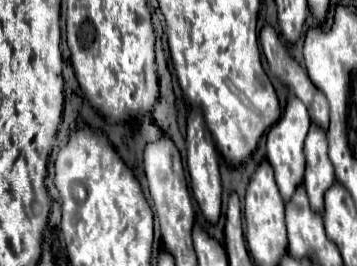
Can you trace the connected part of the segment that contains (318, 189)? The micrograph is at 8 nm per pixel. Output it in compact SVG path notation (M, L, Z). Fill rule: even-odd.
M311 126L309 136L305 140L305 180L303 186L307 190L311 208L315 212L323 212L323 194L335 182L333 164L327 158L327 132L321 126Z

